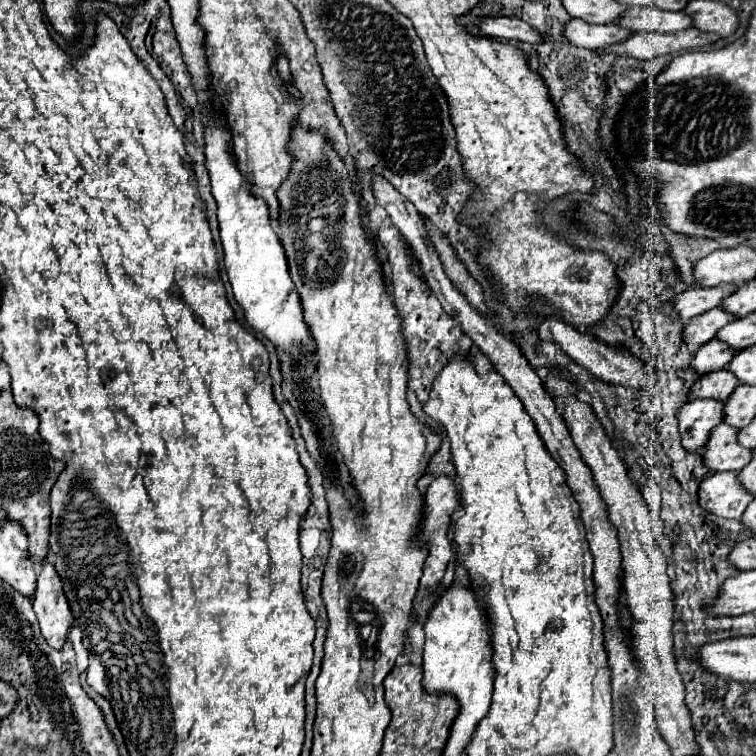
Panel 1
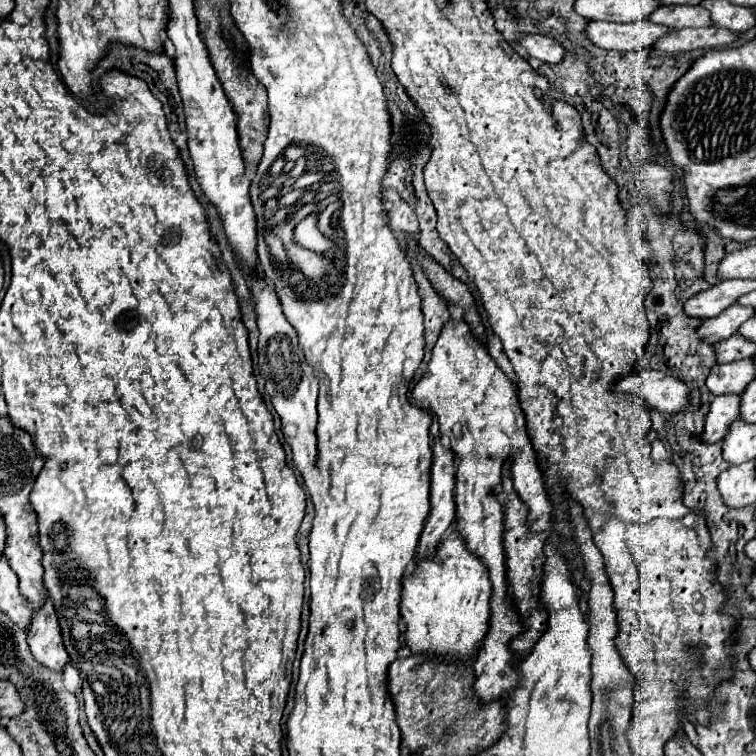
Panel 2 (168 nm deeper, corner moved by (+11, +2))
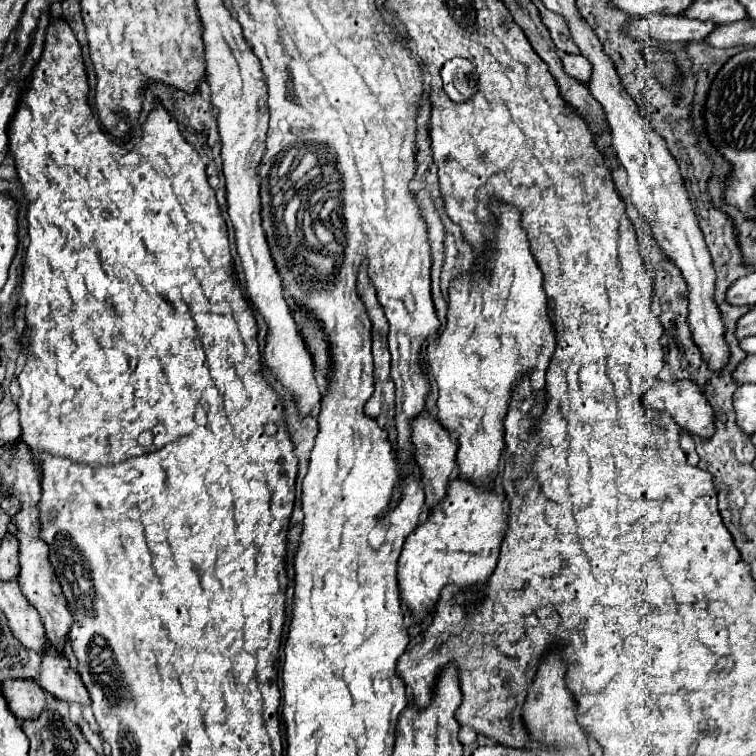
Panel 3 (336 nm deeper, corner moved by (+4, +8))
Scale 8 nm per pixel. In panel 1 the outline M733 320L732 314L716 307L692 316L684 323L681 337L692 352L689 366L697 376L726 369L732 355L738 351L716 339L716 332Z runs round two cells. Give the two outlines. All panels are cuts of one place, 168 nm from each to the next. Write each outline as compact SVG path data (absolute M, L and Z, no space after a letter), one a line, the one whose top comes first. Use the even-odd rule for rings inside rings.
M722 307L712 308L708 312L692 316L687 323L684 323L681 332L683 343L692 353L695 353L700 345L716 338L716 332L733 320L735 317Z
M712 338L705 344L700 345L695 353L692 353L689 366L697 376L706 374L706 372L714 372L714 370L724 370L732 355L735 355L737 351L721 342L721 340Z

